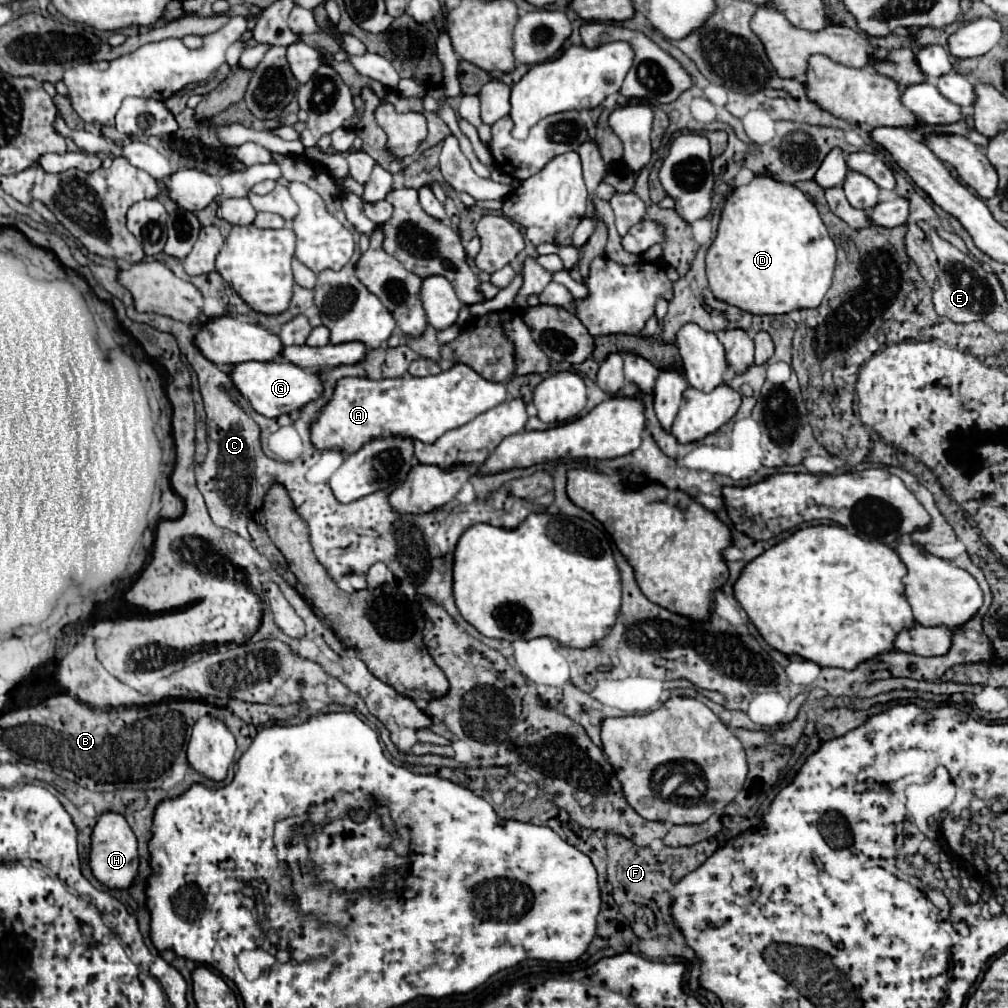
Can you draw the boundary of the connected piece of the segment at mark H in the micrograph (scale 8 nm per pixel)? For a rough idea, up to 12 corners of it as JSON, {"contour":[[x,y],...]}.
{"contour":[[105,811],[91,831],[89,867],[109,889],[137,875],[137,839]]}

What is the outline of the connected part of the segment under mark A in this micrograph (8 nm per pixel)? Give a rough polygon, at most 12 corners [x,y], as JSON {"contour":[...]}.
{"contour":[[469,365],[345,377],[317,449],[407,435],[433,443],[507,399]]}

